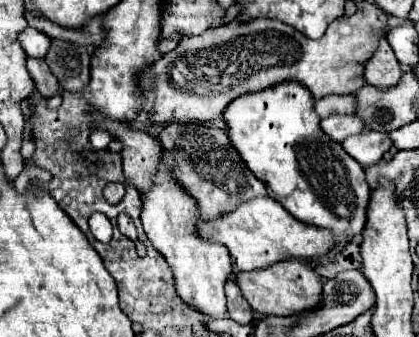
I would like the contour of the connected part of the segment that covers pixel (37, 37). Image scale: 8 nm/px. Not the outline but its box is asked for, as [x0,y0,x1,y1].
[18,27,50,59]

